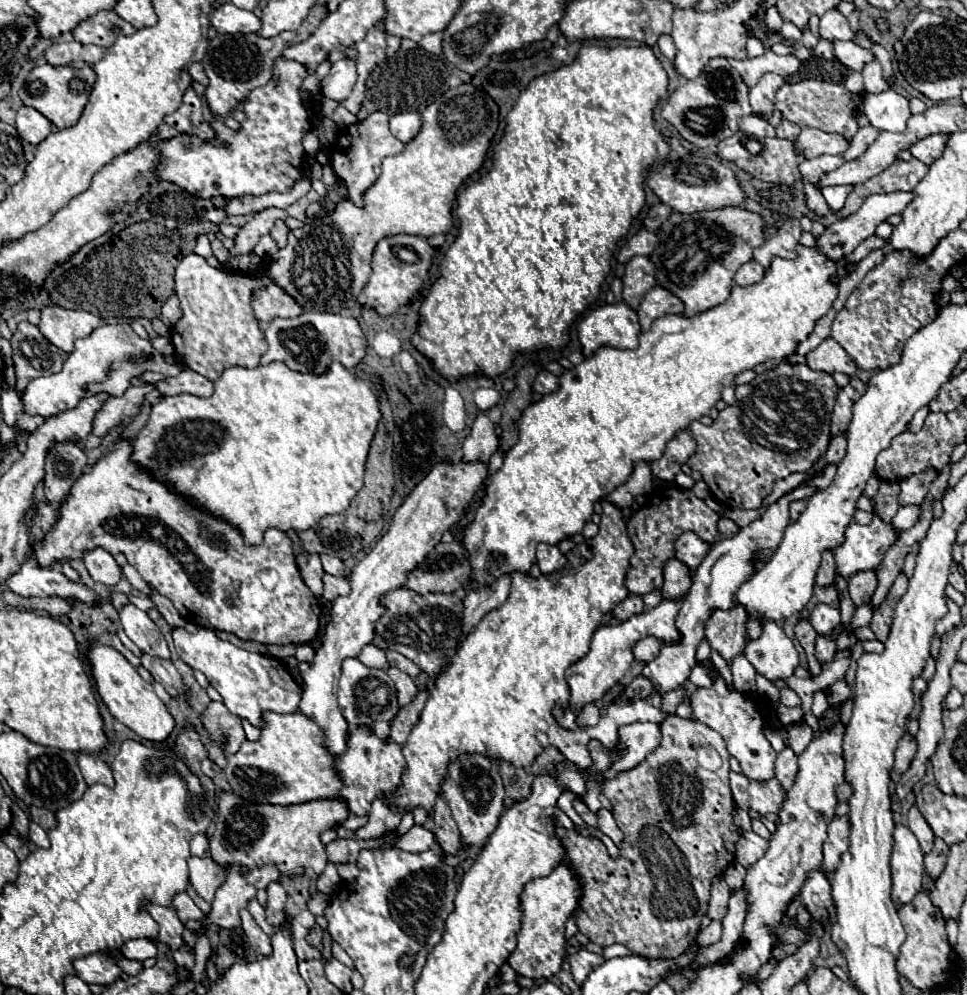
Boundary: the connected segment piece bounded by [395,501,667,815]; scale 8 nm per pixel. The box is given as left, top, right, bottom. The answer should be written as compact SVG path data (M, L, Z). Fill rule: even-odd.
M603 501L603 515L595 539L589 539L577 545L573 553L567 553L567 565L563 571L569 573L541 575L539 579L533 579L523 573L511 575L511 593L507 601L481 619L475 631L467 635L455 657L451 659L449 667L443 669L443 673L437 677L435 689L431 691L425 709L421 711L419 723L415 725L411 737L407 739L407 745L403 747L407 771L401 777L401 795L395 797L395 805L407 805L407 809L419 805L427 809L431 815L435 797L441 791L441 781L447 773L447 761L451 757L457 757L459 753L483 753L487 757L501 757L517 767L527 767L533 763L535 755L539 755L545 747L553 745L565 755L567 761L579 765L581 769L587 769L593 765L591 753L587 749L591 739L599 741L603 747L609 749L617 741L617 727L637 721L661 723L667 717L667 713L653 707L651 703L629 699L613 702L597 725L581 731L559 729L555 717L551 715L553 705L565 705L569 699L569 689L563 677L565 669L589 651L591 637L595 629L601 625L601 617L629 595L625 587L625 573L629 569L629 559L633 557L633 553L635 549L629 539L621 509L613 503ZM611 523L615 523L621 529L621 539L615 539L611 535Z

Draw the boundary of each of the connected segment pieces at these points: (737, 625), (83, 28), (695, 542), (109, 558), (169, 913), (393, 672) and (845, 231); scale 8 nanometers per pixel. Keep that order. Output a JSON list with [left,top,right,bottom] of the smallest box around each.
[[705,605,747,663],[73,11,135,47],[675,533,709,571],[85,549,123,587],[149,905,185,949],[387,667,427,707],[817,191,915,261]]

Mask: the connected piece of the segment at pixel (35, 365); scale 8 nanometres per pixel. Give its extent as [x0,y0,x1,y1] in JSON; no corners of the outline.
[11,321,67,393]

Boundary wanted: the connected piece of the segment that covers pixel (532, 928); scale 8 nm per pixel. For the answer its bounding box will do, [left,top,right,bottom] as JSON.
[509,865,581,979]

